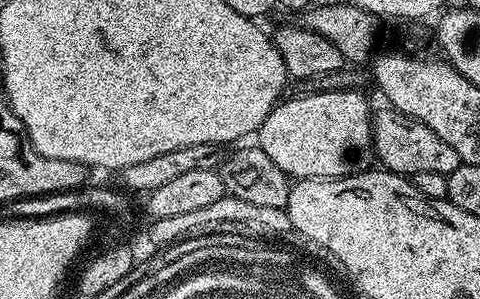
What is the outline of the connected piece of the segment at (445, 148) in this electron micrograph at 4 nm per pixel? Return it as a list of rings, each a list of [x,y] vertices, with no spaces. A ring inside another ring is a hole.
[[[384,109],[378,114],[376,111],[372,115],[373,144],[371,147],[372,153],[374,155],[377,153],[377,158],[381,161],[378,163],[384,169],[402,176],[411,176],[415,172],[439,172],[447,176],[451,172],[455,172],[455,168],[463,165],[455,148],[451,148],[451,144],[439,140],[439,136],[435,136],[435,132],[431,132],[431,128],[427,128],[427,124],[398,110]]]

